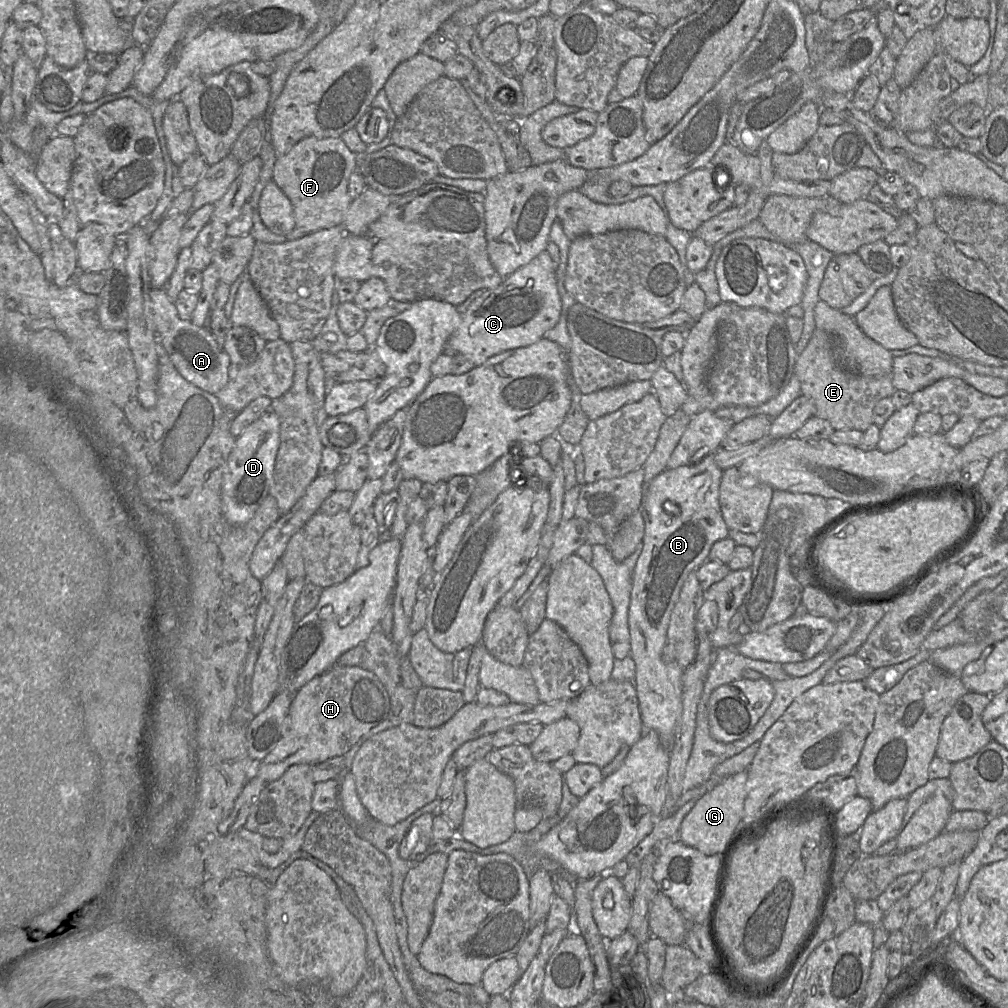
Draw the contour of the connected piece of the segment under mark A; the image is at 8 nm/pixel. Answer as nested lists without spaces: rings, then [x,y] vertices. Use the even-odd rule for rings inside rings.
[[[152,287],[150,290],[151,310],[158,338],[169,355],[177,371],[188,382],[202,390],[216,395],[228,382],[228,370],[231,364],[225,352],[213,334],[205,326],[195,325],[191,319],[183,319],[166,290]]]

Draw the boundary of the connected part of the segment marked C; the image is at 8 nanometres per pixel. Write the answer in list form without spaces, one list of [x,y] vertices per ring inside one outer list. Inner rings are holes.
[[[546,250],[525,266],[508,275],[496,287],[484,291],[461,315],[458,328],[446,347],[471,360],[475,366],[507,350],[529,346],[552,329],[561,313],[556,266]]]

